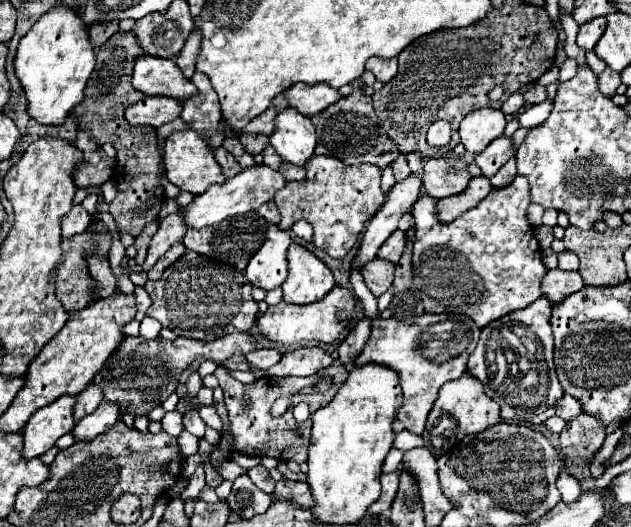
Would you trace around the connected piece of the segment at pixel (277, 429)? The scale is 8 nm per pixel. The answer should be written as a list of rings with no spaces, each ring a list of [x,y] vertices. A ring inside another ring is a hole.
[[[338,359],[330,365],[330,369],[326,369],[326,377],[332,379],[332,387],[328,391],[324,391],[324,393],[312,393],[312,395],[298,395],[298,391],[302,387],[314,387],[322,379],[322,375],[314,375],[314,377],[290,377],[290,391],[288,391],[288,383],[282,385],[282,381],[278,383],[278,381],[268,379],[268,377],[262,377],[262,379],[254,381],[252,385],[242,385],[240,381],[232,379],[224,367],[218,367],[214,375],[216,375],[220,387],[224,389],[224,403],[226,403],[228,419],[230,419],[232,451],[242,453],[242,455],[254,455],[254,457],[274,457],[278,461],[294,459],[296,463],[304,463],[306,461],[312,421],[306,421],[306,423],[298,425],[294,421],[294,417],[292,417],[292,407],[296,407],[300,401],[306,401],[310,405],[310,413],[314,413],[316,409],[326,407],[332,401],[332,397],[336,395],[336,391],[342,387],[342,383],[348,379],[348,371],[346,371],[346,367]],[[286,395],[292,397],[292,405],[290,405],[290,409],[282,417],[274,419],[270,415],[270,407],[272,407],[272,403],[278,397],[286,397]],[[244,401],[250,401],[248,407],[244,407]],[[296,425],[300,427],[300,433],[302,433],[300,437],[292,433],[292,429]]]

